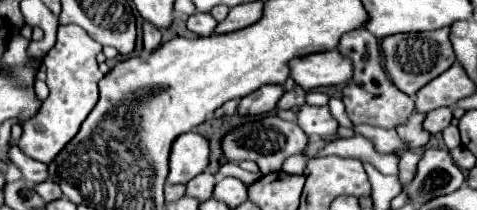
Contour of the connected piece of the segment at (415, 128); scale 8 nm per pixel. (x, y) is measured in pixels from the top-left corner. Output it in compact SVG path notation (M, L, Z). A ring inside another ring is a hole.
M414 114L414 116L408 120L408 124L404 124L404 126L396 126L398 136L408 144L408 148L402 148L400 152L394 152L396 156L398 156L398 154L402 154L404 150L422 148L422 146L426 146L426 144L428 144L430 134L422 130L422 120L424 120L424 114Z

